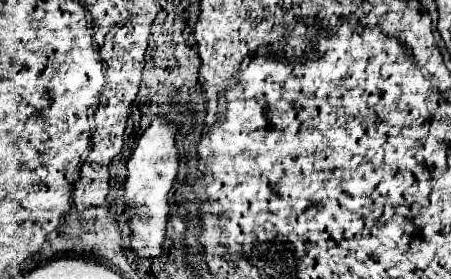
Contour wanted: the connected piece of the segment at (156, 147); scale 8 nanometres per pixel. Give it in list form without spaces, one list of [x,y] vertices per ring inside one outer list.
[[[155,117],[151,127],[141,135],[137,149],[127,161],[127,179],[125,179],[125,211],[123,215],[129,219],[131,227],[131,241],[129,249],[135,251],[139,257],[155,261],[163,253],[163,239],[165,239],[165,225],[169,215],[169,203],[167,193],[173,187],[173,181],[177,177],[179,167],[179,155],[175,149],[175,129],[163,123],[161,117]]]

